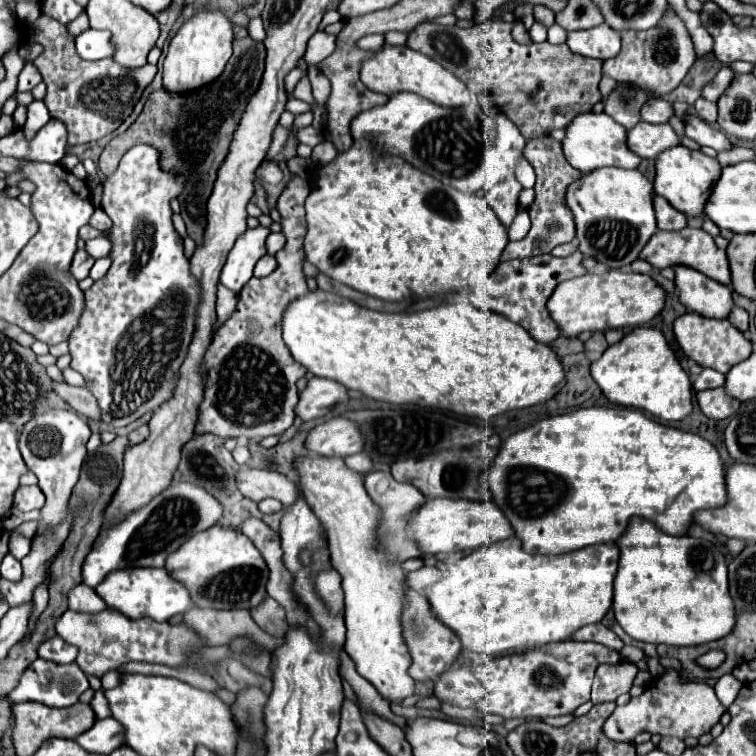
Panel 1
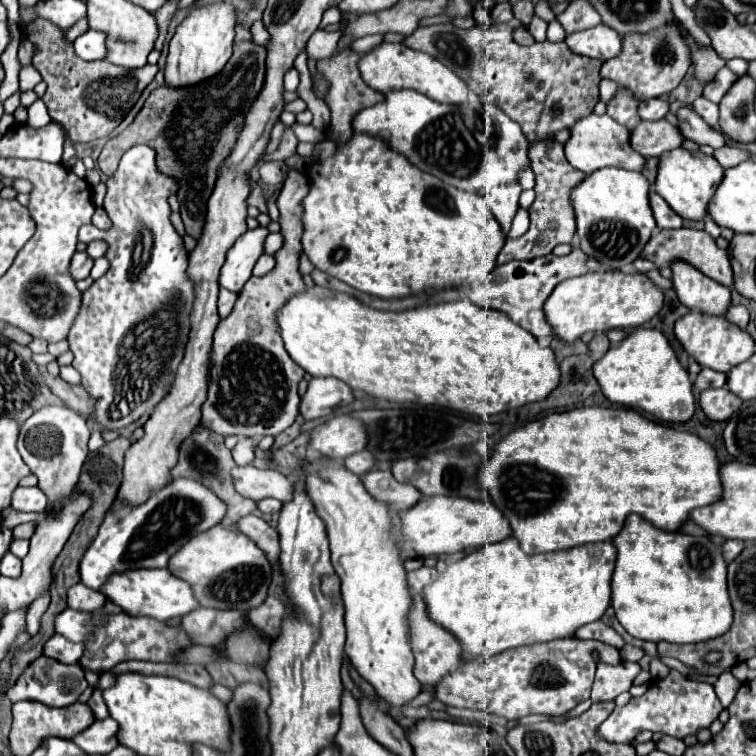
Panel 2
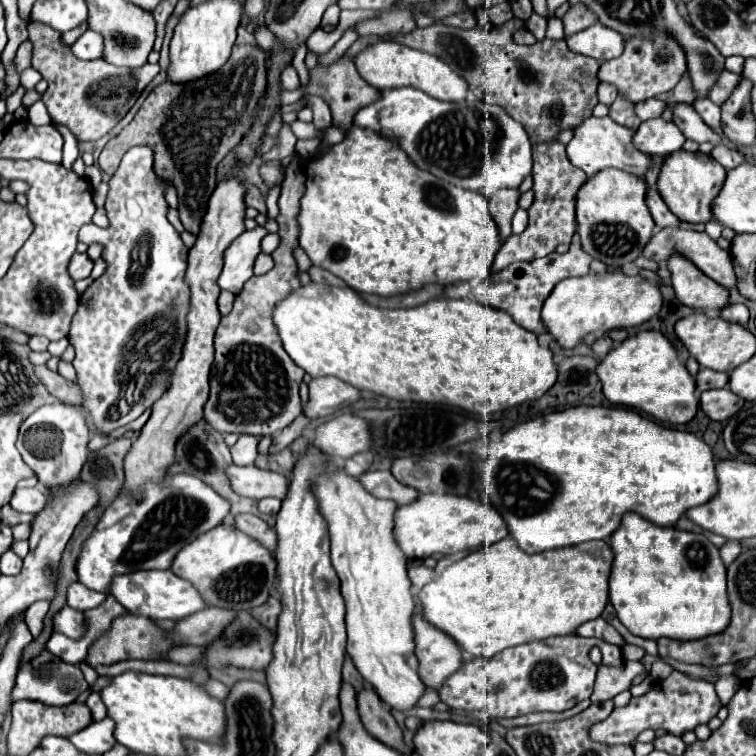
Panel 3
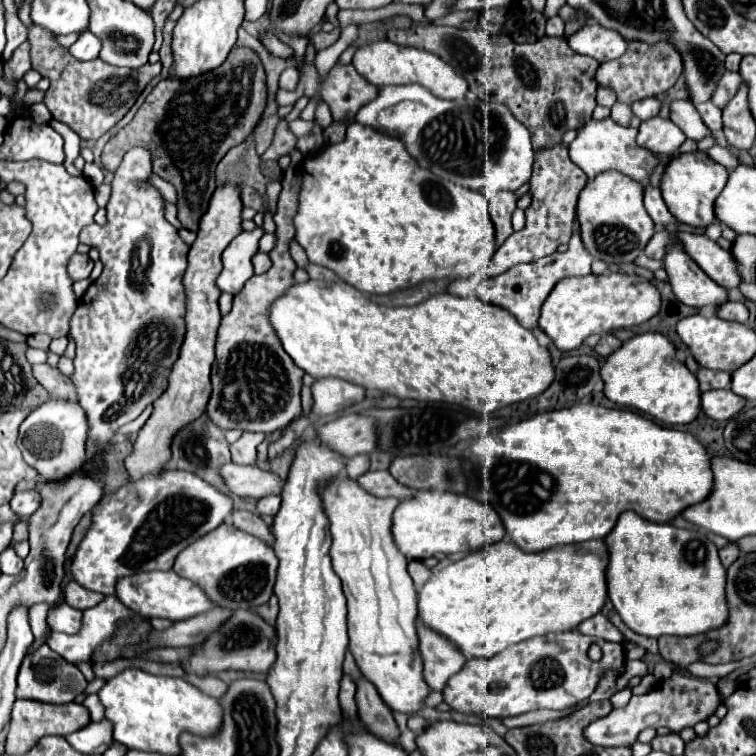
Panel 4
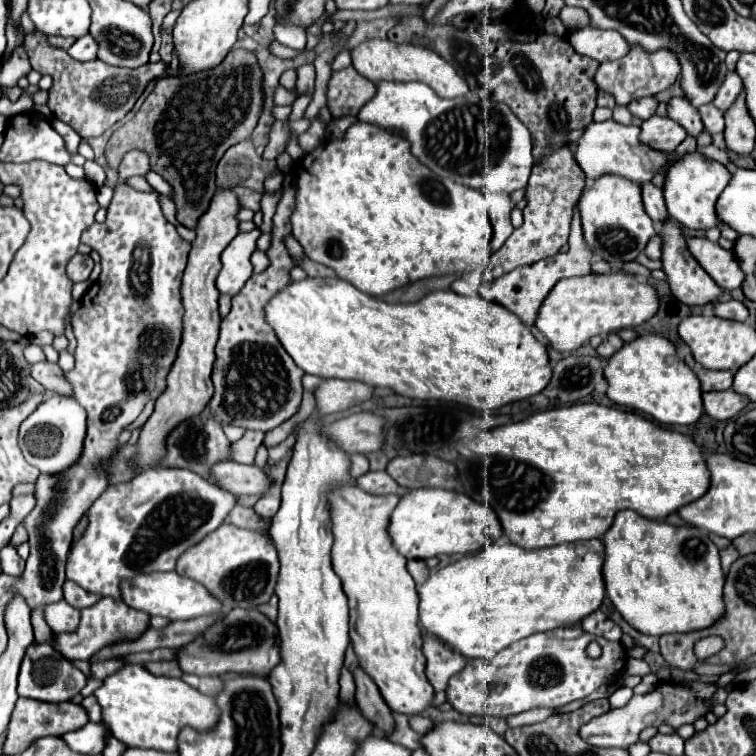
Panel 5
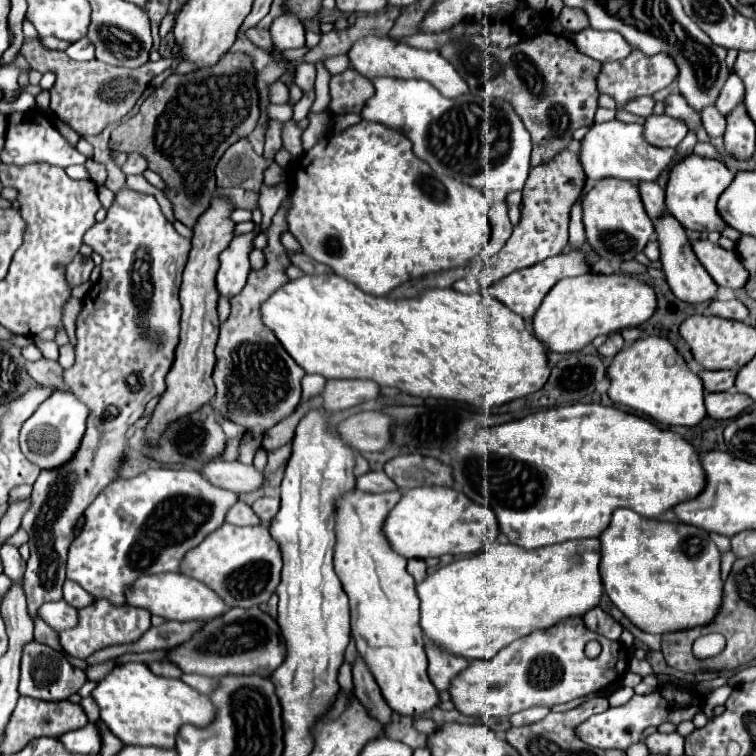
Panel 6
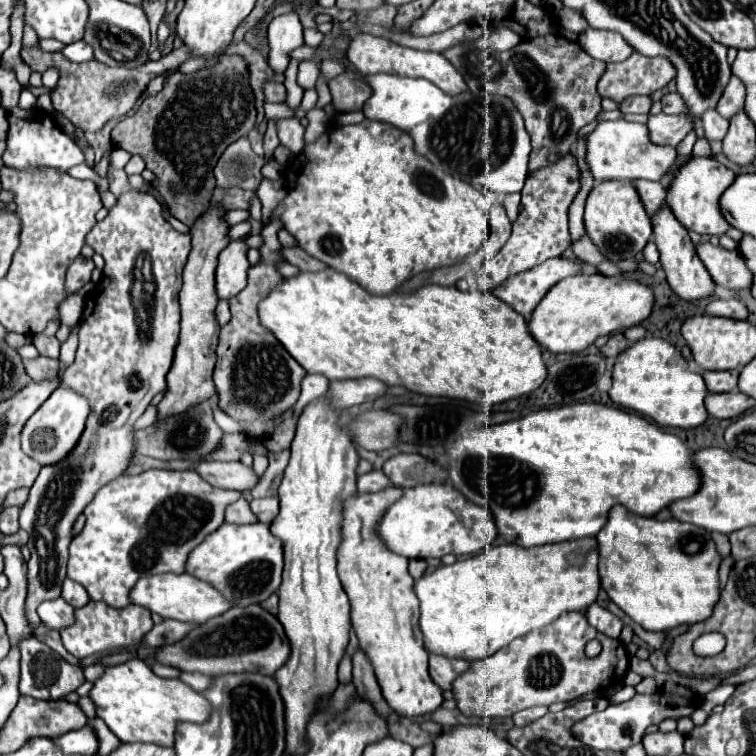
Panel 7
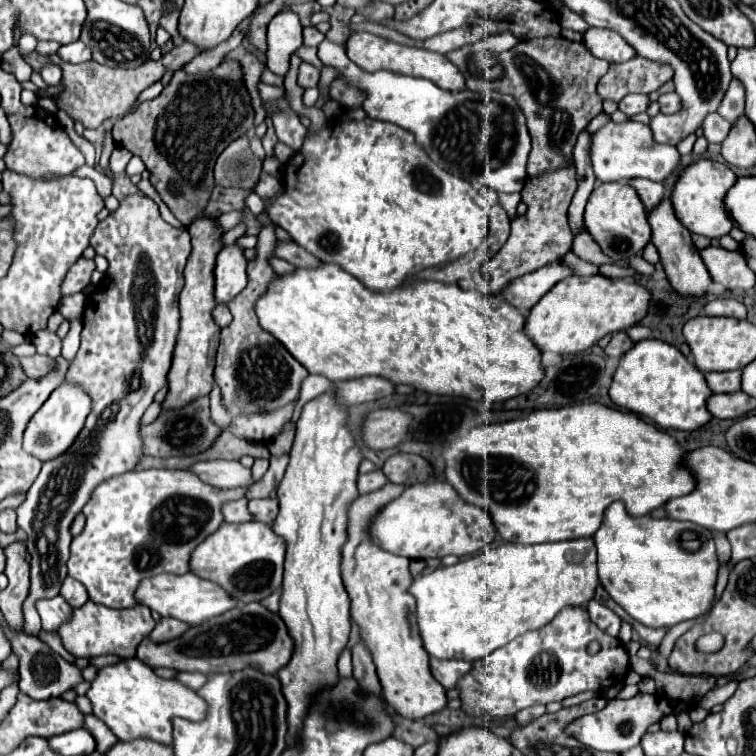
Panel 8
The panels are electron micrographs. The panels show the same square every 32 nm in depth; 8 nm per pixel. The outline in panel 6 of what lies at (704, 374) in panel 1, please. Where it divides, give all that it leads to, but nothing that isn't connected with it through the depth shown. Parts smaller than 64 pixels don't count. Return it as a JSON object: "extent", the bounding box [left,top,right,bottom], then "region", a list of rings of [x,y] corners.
{"extent":[700,370,738,392],"region":[[[702,370],[700,378],[704,382],[706,392],[728,392],[728,390],[734,390],[736,374],[738,374],[736,370],[720,370],[720,372]]]}

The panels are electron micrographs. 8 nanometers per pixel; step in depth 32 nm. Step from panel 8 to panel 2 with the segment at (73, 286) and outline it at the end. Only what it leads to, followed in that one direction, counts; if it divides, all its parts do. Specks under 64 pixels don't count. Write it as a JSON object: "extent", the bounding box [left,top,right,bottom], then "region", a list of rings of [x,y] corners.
{"extent":[70,252,94,280],"region":[[[76,252],[72,256],[72,262],[70,262],[70,274],[72,274],[72,278],[74,280],[88,278],[90,270],[92,270],[92,264],[94,264],[94,260],[86,252]]]}

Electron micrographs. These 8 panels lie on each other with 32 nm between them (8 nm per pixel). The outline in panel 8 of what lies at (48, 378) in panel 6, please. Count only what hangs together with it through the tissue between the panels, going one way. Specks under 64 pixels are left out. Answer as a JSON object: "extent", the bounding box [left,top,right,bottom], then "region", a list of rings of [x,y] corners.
{"extent":[20,354,54,378],"region":[[[34,354],[30,358],[20,358],[20,366],[24,368],[24,374],[30,376],[30,378],[40,378],[44,376],[46,372],[52,370],[54,366],[54,360],[48,358],[48,356],[42,356],[42,354]]]}

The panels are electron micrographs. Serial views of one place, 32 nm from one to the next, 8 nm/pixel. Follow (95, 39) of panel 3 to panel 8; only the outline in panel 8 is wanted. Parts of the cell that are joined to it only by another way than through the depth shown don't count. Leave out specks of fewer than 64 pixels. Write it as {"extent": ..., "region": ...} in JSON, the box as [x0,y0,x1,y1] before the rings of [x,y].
{"extent":[58,42,92,64],"region":[[[72,42],[72,44],[60,46],[58,56],[60,56],[64,62],[82,64],[82,62],[88,62],[88,60],[92,58],[92,52],[90,52],[90,48],[88,48],[88,46],[84,46],[82,42]]]}

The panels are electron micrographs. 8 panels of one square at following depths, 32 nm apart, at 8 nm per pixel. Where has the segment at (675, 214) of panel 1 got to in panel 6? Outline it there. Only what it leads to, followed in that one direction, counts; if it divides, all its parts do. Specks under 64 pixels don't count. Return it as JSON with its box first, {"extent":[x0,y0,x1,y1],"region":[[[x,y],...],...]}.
{"extent":[638,182,666,220],"region":[[[640,182],[638,190],[640,190],[640,196],[642,196],[642,202],[644,202],[644,208],[646,208],[648,216],[652,220],[656,220],[656,216],[660,216],[666,210],[664,190],[656,182]]]}

